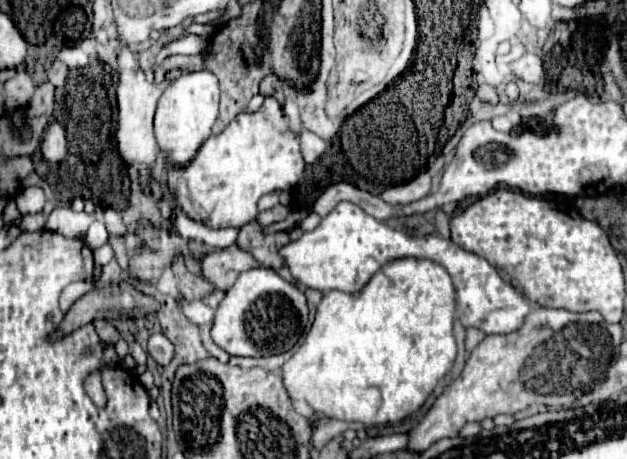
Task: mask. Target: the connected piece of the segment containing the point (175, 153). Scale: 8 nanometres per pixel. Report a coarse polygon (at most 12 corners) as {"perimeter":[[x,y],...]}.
{"perimeter":[[184,73],[162,93],[154,131],[186,167],[218,119],[218,79]]}

